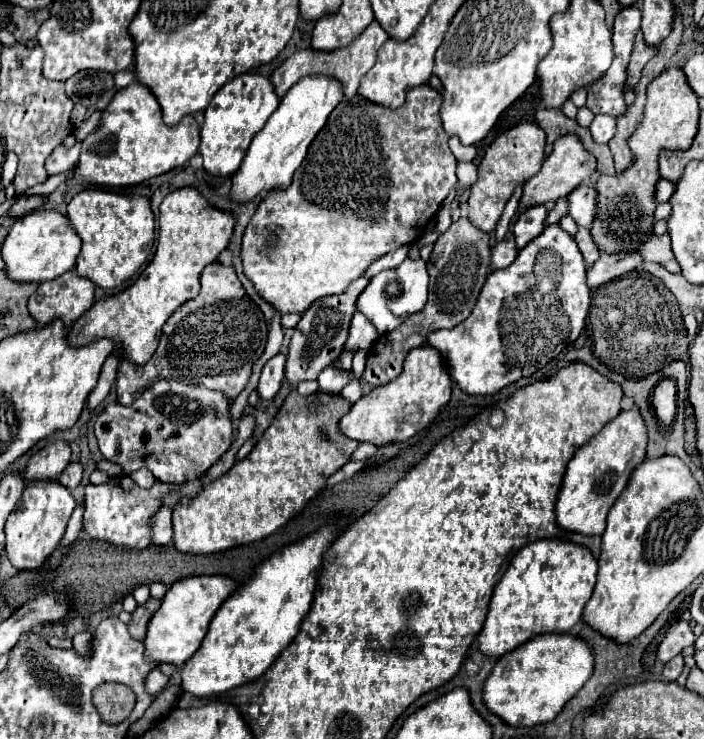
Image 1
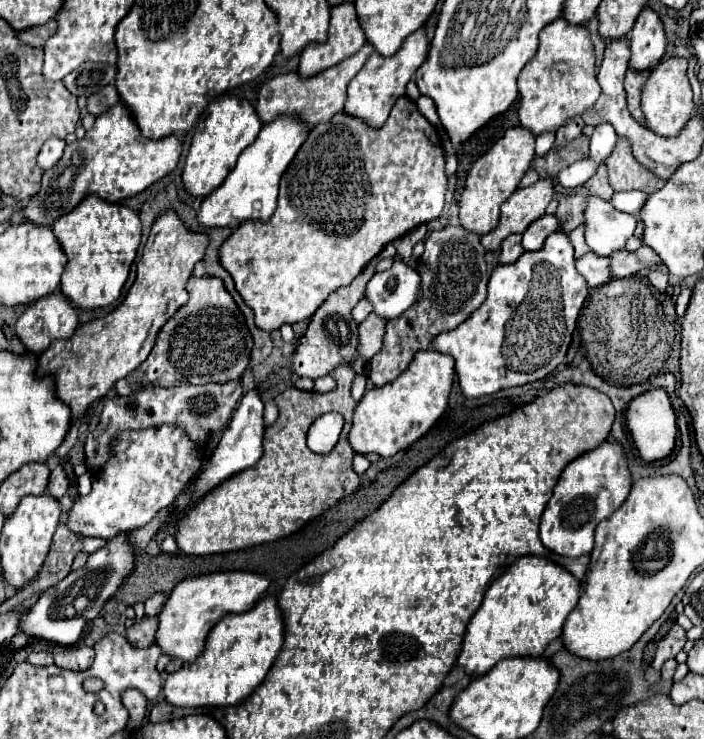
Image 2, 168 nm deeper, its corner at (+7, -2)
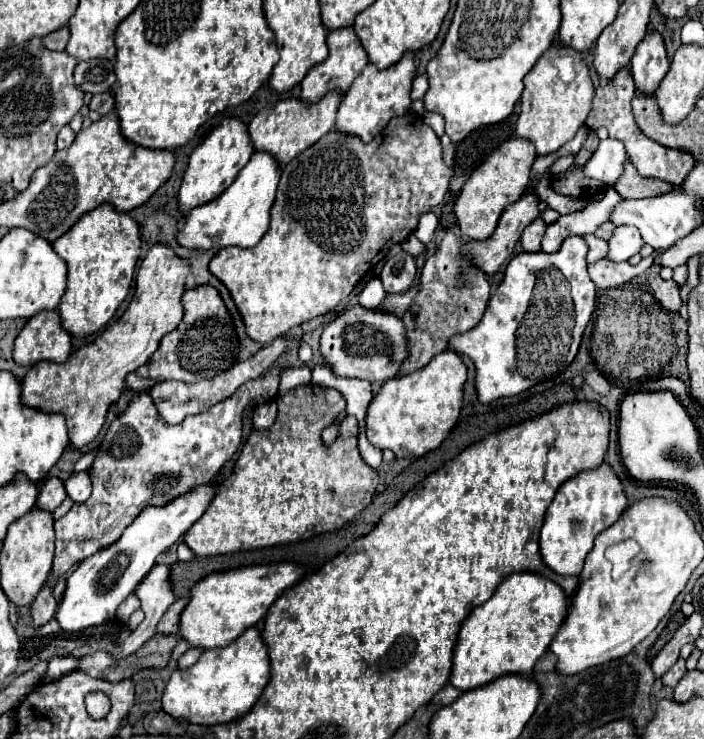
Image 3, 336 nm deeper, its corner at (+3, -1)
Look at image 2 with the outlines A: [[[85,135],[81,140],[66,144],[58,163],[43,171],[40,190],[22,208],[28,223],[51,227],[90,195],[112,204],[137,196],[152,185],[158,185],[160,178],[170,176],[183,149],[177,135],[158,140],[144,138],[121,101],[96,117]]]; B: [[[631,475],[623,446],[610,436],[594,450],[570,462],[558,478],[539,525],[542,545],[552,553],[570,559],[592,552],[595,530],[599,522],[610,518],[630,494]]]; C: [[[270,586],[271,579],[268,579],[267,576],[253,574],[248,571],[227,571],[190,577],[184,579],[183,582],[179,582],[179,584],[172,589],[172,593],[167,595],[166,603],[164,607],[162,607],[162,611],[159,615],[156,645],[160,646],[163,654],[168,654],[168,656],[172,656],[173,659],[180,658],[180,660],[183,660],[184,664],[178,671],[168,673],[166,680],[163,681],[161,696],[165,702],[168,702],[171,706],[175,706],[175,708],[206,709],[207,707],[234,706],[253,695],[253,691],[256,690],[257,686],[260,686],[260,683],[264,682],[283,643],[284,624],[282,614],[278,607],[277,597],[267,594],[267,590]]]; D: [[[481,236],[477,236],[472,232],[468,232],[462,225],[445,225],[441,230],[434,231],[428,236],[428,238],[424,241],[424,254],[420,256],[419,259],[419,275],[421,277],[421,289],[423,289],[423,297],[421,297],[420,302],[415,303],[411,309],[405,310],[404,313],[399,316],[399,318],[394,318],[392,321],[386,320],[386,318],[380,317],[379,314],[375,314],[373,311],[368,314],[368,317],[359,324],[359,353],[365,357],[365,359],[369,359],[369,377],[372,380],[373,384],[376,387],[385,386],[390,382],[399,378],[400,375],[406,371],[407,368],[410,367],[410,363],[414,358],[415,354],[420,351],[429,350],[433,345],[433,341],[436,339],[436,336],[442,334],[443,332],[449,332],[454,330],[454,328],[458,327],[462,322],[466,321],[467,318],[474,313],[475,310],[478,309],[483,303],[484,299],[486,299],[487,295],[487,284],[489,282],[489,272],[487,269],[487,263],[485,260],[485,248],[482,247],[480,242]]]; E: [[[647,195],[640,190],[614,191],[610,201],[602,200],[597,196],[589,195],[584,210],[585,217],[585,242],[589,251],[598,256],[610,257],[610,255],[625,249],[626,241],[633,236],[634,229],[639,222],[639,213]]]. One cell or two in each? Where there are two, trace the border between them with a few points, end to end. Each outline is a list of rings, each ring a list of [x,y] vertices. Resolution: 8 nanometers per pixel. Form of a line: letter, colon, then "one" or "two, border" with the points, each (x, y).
A: one
B: one
C: two, border (267, 594), (246, 611), (227, 613), (209, 631), (203, 651), (192, 661), (184, 663)
D: two, border (389, 321), (385, 326), (379, 352), (369, 359)
E: two, border (609, 201), (613, 207), (621, 211), (634, 213), (638, 217)

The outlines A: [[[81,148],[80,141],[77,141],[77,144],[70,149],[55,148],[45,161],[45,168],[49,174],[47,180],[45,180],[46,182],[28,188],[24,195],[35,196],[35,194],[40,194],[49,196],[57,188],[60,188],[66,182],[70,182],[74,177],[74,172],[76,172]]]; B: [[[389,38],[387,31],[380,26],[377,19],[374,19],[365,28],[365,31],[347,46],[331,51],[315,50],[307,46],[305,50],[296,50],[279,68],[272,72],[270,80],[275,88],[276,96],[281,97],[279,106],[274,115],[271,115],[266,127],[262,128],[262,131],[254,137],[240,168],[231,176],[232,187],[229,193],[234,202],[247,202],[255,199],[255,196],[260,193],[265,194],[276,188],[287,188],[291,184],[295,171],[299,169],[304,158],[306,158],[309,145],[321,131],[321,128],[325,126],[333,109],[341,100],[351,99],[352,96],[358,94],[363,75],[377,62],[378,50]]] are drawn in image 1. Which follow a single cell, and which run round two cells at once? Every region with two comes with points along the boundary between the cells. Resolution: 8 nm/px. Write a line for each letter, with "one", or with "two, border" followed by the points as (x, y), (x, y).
A: two, border (76, 166), (74, 165), (70, 169), (49, 175)
B: two, border (281, 97), (305, 75), (327, 74), (339, 81), (343, 89), (344, 98)

